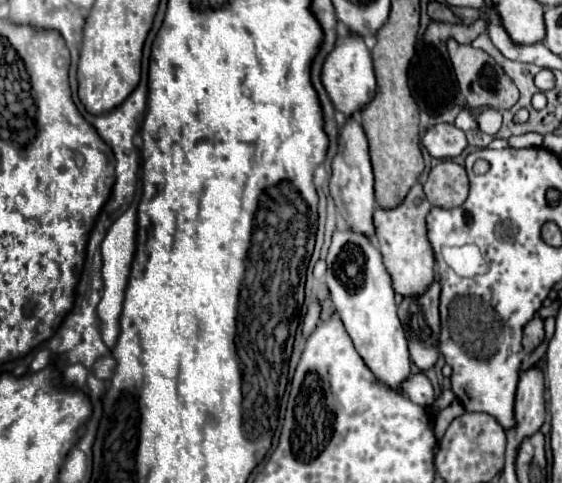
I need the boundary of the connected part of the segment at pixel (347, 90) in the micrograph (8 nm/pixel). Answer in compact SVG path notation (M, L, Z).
M345 34L337 38L335 48L327 54L323 62L321 80L335 108L343 114L353 114L355 110L361 110L375 96L377 84L375 84L375 74L373 74L373 62L371 62L371 52L367 50L363 42L363 36Z

